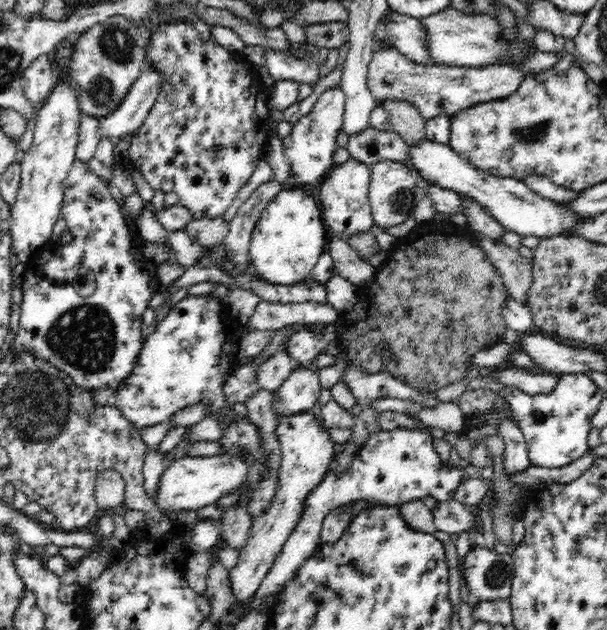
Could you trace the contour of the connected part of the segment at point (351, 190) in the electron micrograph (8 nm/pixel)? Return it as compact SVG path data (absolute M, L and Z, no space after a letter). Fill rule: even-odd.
M354 157L342 164L336 164L324 177L318 190L318 203L323 222L329 233L344 239L356 233L371 231L375 222L369 202L370 167Z

